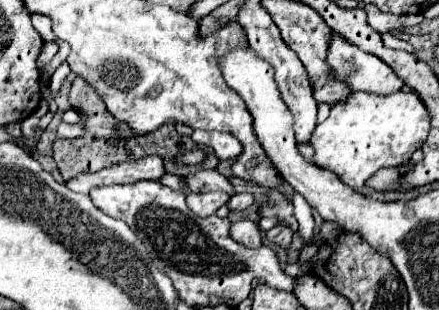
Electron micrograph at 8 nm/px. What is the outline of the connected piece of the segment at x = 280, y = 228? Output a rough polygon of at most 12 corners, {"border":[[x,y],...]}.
{"border":[[280,223],[266,231],[266,239],[290,249],[292,229]]}

